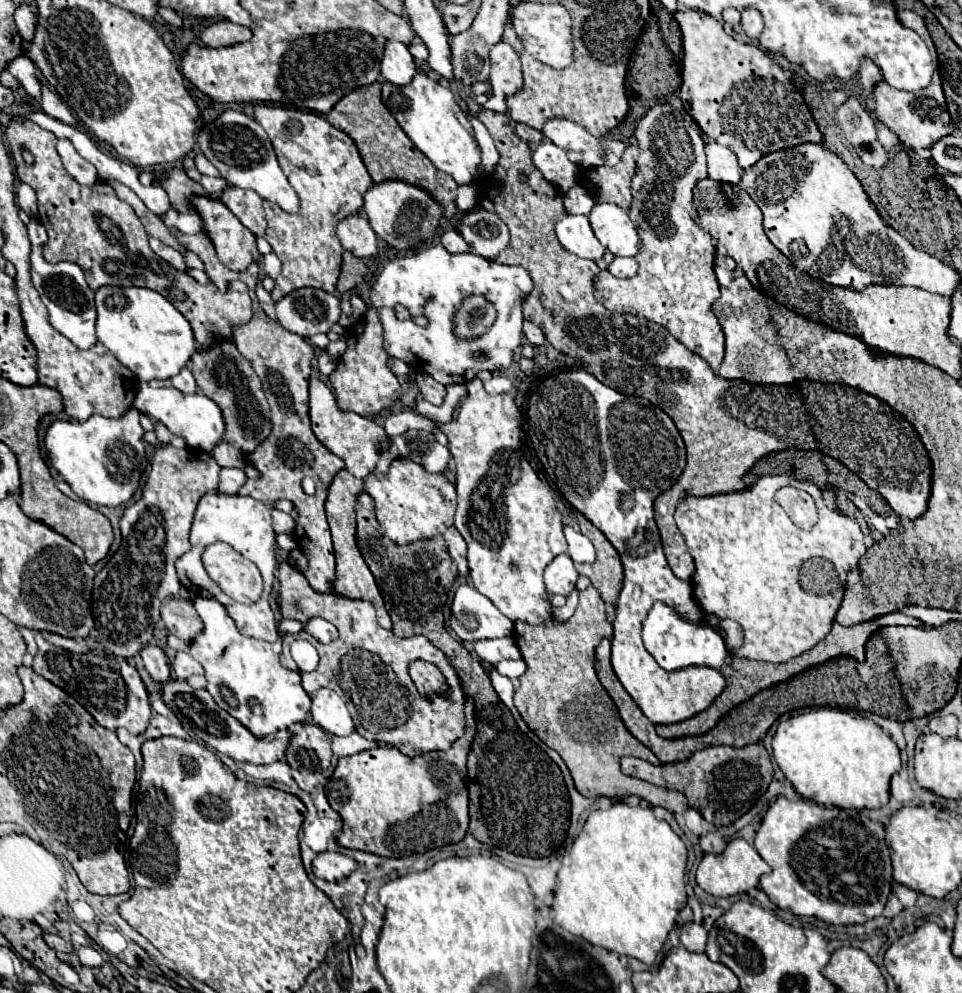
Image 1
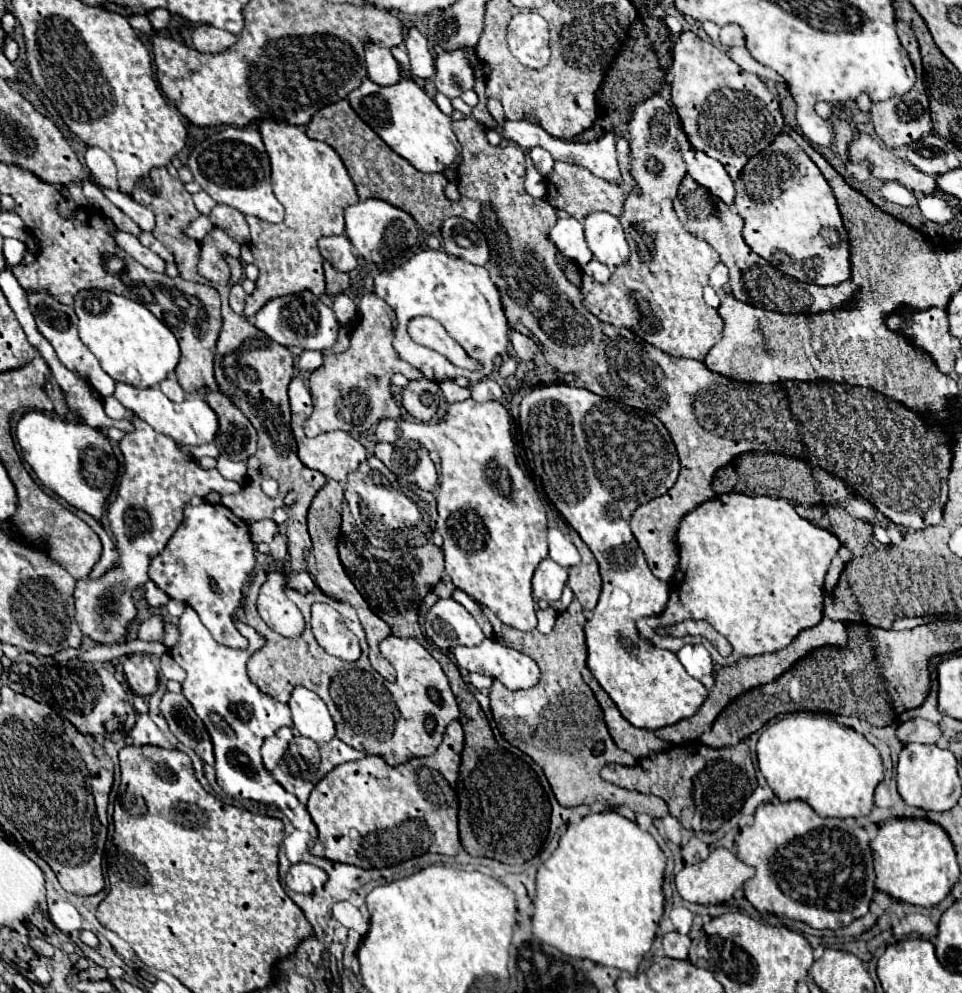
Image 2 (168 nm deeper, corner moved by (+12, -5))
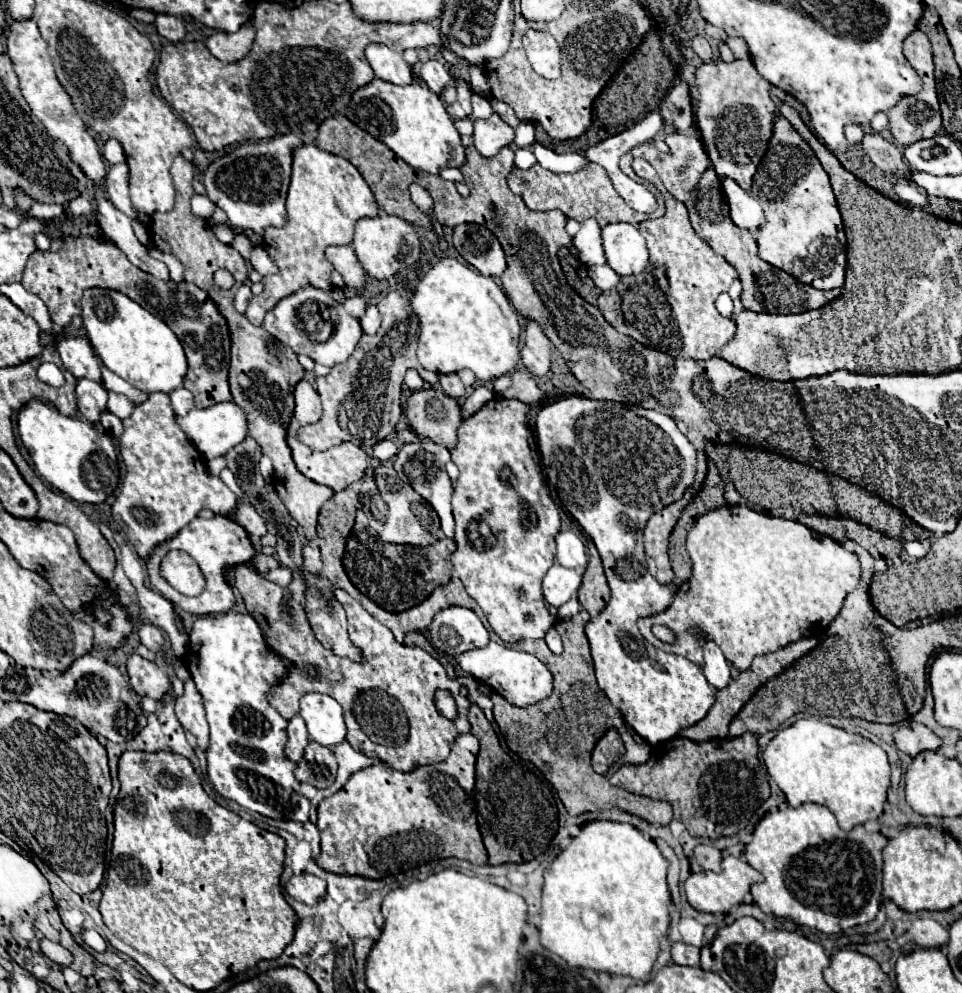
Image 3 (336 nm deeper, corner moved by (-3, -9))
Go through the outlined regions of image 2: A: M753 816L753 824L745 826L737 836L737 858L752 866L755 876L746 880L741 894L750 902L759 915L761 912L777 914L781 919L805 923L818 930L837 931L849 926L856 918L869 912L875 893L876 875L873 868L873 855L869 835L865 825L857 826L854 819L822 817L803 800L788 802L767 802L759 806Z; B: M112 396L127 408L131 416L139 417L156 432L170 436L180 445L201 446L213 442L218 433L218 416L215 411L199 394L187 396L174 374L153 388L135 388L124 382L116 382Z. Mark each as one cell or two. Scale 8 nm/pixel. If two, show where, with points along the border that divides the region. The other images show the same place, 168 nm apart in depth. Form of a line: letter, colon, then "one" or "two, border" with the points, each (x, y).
A: one
B: two, border (159, 386), (160, 391), (172, 401), (179, 402), (187, 396)

